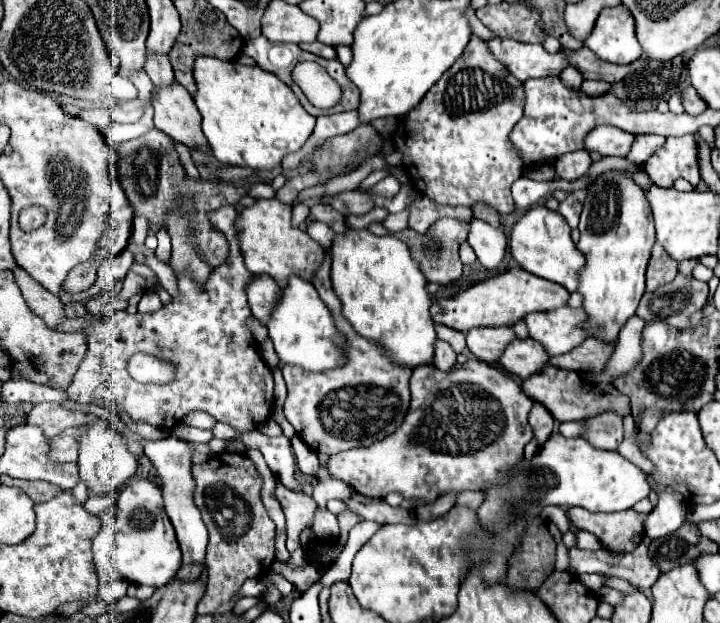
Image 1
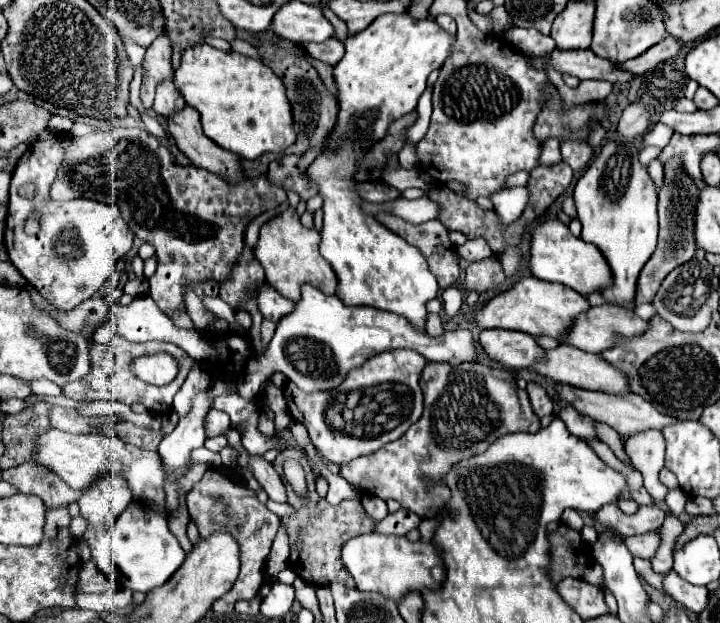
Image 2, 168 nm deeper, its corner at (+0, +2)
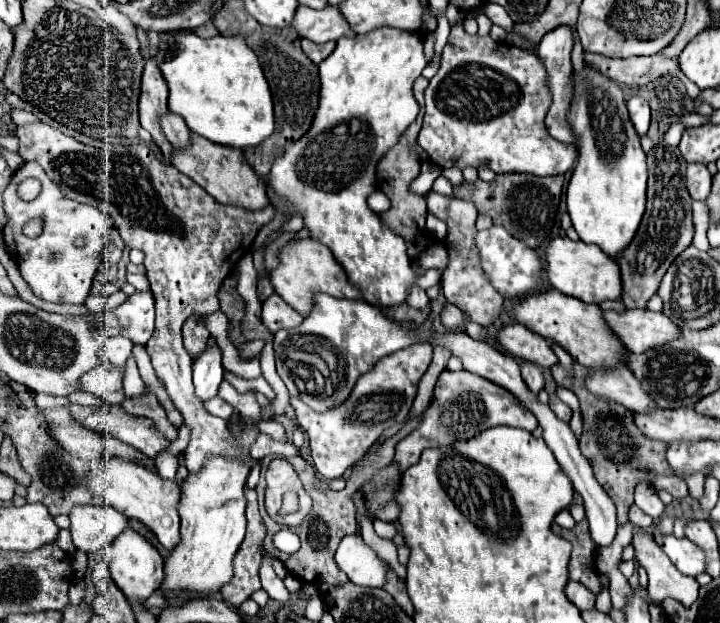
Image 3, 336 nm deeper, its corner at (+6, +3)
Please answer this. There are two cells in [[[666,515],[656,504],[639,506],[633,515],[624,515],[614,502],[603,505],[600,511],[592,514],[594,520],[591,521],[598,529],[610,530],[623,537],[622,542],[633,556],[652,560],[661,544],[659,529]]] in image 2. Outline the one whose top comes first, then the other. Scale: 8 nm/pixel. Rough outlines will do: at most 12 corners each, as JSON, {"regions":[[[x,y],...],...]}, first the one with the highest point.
{"regions":[[[616,502],[591,515],[594,525],[621,537],[661,529],[666,518],[656,504],[624,515]],[[659,530],[624,537],[633,556],[652,560],[660,547]]]}

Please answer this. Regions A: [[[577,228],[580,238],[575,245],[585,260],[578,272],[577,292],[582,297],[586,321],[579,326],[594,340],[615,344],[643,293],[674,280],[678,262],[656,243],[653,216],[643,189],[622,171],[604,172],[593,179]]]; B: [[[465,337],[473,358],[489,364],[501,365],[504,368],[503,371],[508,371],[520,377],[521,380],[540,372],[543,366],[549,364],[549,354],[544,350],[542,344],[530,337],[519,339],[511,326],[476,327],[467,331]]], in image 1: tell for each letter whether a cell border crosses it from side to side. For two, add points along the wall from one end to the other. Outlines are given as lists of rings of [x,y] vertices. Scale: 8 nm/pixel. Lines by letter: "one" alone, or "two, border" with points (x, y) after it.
A: two, border (656, 243), (650, 249), (644, 274), (645, 291)
B: two, border (516, 337), (503, 349), (496, 359), (496, 363)

